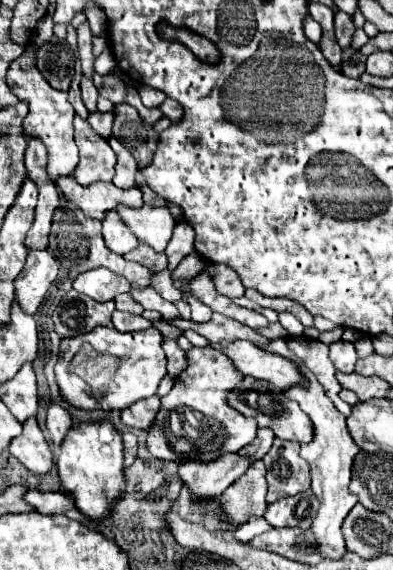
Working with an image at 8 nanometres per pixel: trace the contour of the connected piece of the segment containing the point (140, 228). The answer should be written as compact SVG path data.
M143 204L141 208L133 210L127 206L117 206L117 214L121 214L125 226L129 226L139 242L149 244L157 252L165 250L175 226L175 220L167 208L153 208Z

